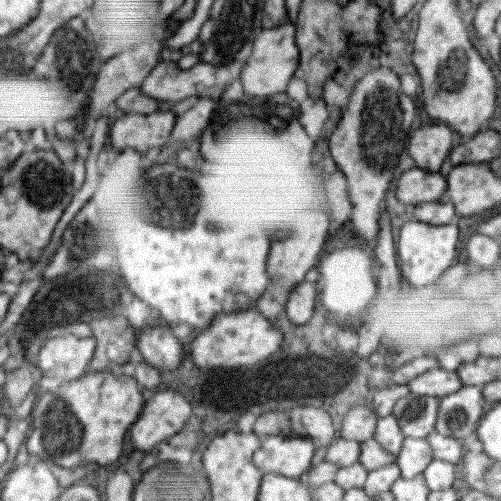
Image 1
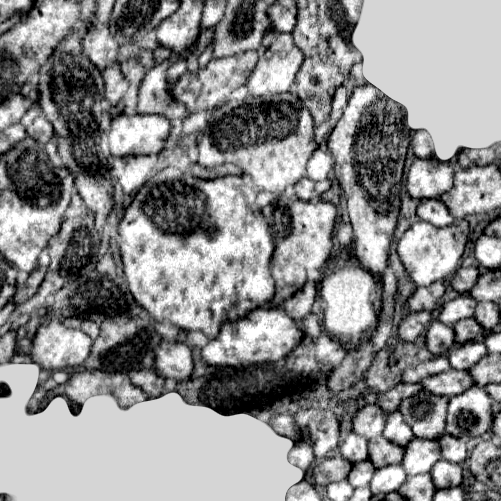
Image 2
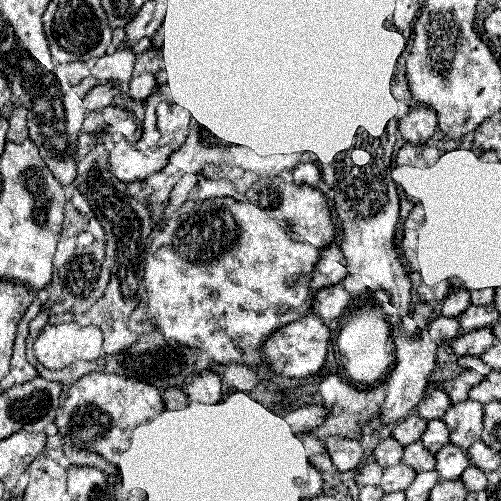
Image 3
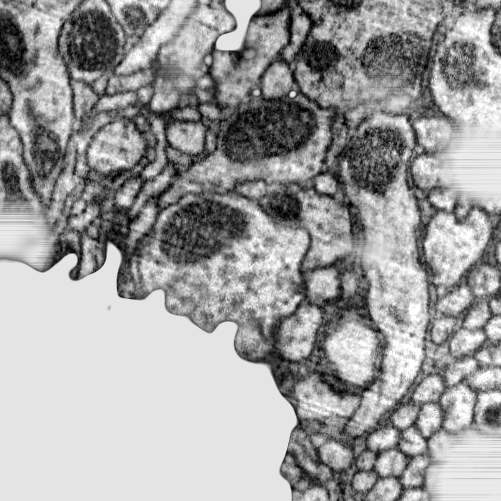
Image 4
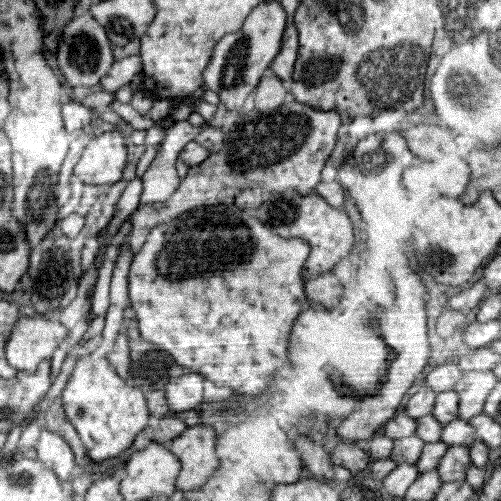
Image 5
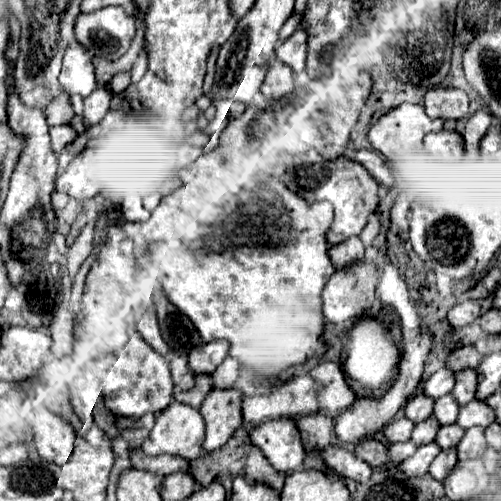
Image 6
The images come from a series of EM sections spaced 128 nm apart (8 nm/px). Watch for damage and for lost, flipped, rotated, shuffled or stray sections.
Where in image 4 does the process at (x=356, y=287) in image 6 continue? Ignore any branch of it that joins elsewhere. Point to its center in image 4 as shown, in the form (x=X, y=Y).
(x=296, y=335)

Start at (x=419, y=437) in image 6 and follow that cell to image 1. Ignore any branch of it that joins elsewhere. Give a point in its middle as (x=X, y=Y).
(x=354, y=476)

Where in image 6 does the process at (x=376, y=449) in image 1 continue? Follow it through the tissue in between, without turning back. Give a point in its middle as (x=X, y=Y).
(x=446, y=411)

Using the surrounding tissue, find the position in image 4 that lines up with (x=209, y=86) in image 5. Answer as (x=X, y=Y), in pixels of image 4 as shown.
(x=216, y=77)

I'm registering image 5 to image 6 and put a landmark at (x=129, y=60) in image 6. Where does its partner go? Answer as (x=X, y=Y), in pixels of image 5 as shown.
(x=138, y=46)

